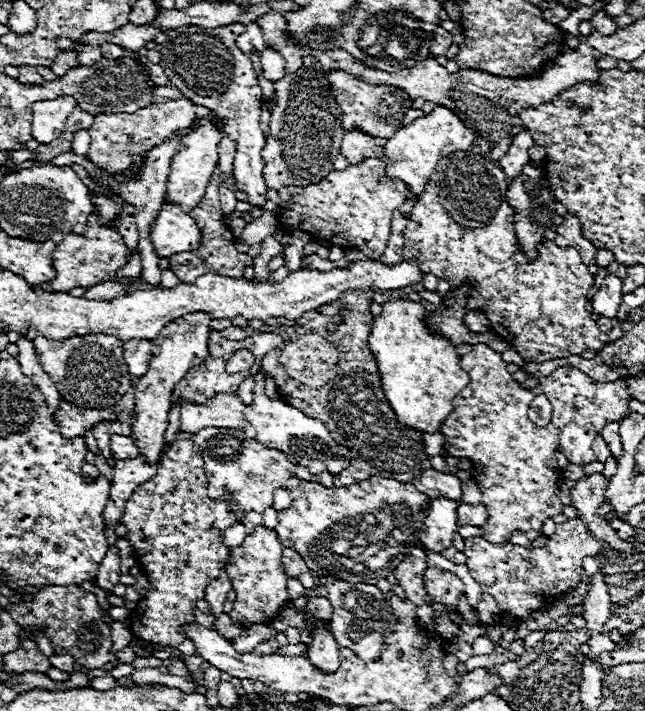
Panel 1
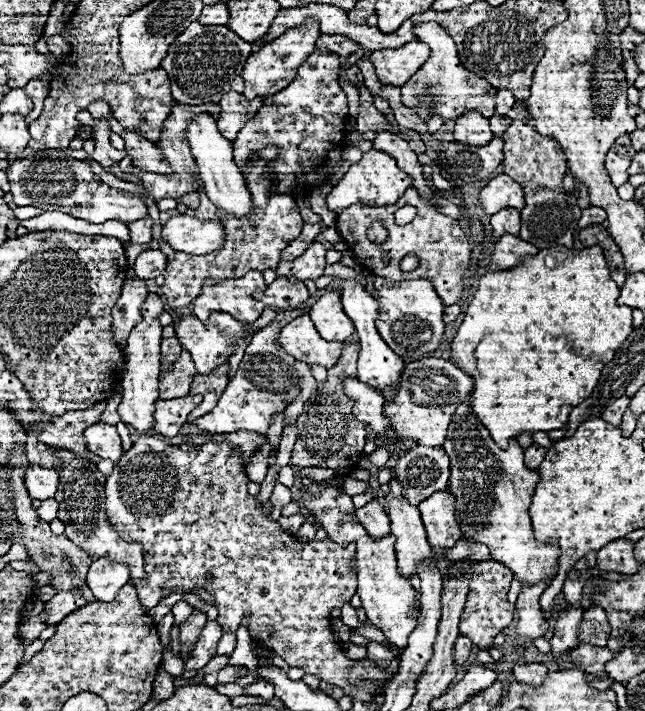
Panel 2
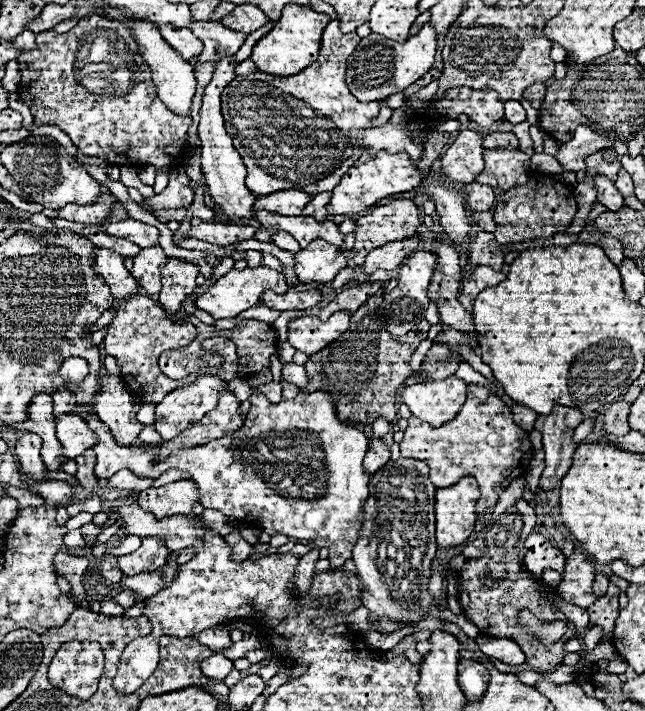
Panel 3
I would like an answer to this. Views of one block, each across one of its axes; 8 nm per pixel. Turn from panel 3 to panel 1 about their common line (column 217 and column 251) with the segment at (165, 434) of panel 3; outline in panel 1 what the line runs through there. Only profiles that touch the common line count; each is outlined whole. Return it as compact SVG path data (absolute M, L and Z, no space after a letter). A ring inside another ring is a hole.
M250 376L244 382L240 382L240 390L236 394L240 394L240 398L244 398L244 402L252 402L252 398L254 398L254 386L256 386L256 380Z

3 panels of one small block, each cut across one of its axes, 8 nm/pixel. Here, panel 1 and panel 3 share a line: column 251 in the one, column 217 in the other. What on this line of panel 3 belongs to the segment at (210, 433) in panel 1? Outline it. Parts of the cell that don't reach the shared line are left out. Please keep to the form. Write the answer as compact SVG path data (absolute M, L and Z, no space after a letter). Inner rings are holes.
M320 390L312 394L298 394L296 398L282 400L280 404L270 404L263 394L252 394L248 400L252 406L240 430L186 450L184 454L172 454L164 462L154 458L158 454L158 446L118 444L108 426L104 426L96 414L90 414L84 420L92 424L100 438L94 446L96 476L100 480L108 480L114 472L126 468L137 477L156 480L166 470L178 468L188 472L200 486L204 508L218 510L230 518L254 522L270 536L286 534L310 540L318 548L328 548L330 564L340 568L352 558L352 548L356 546L364 524L358 522L358 518L362 516L368 500L368 476L362 470L362 458L368 452L366 436L356 428L344 426L336 418L332 398ZM246 444L256 446L252 446L252 450L244 450L244 460L240 454L234 456L234 450L240 450Z

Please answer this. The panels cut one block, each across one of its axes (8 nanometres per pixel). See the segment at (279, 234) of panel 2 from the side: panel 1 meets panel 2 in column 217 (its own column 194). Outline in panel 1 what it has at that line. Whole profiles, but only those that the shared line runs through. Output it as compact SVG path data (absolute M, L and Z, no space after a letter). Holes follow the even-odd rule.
M206 188L206 196L200 200L200 204L196 208L190 210L190 216L196 220L196 224L202 230L202 246L192 252L170 256L170 270L178 276L178 280L194 282L200 274L206 274L208 270L212 270L216 274L228 274L234 278L242 278L244 268L252 266L252 256L246 256L236 250L234 236L232 236L230 228L224 224L224 214L220 210L220 200L218 200L218 188Z

